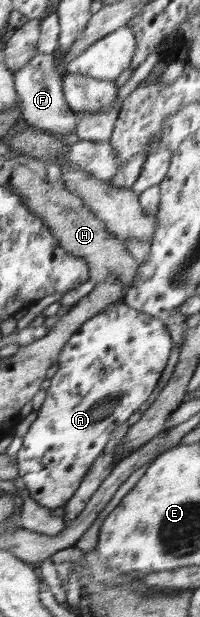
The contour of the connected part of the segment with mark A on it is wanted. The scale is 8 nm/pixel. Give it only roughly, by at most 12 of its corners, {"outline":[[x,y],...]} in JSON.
{"outline":[[113,303],[59,355],[16,455],[41,506],[75,494],[151,397],[167,325]]}

